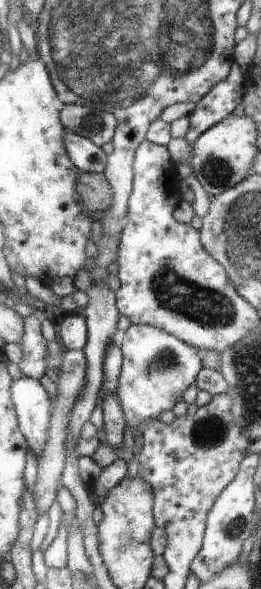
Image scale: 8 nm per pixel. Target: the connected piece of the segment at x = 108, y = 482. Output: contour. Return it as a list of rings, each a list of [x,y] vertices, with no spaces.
[[[119,458],[114,464],[101,470],[97,478],[89,484],[88,491],[91,500],[102,510],[102,504],[107,500],[109,493],[119,486],[128,477],[126,460]]]

